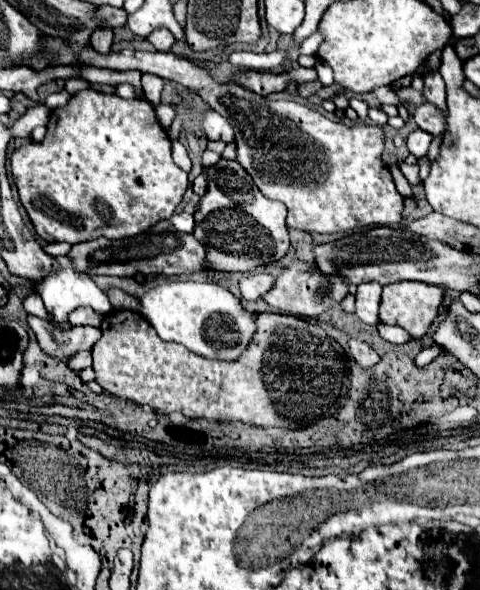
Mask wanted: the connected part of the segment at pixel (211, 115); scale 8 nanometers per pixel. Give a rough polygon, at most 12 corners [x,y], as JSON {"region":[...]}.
{"region":[[209,110],[201,116],[207,140],[233,142],[235,132],[227,118]]}

